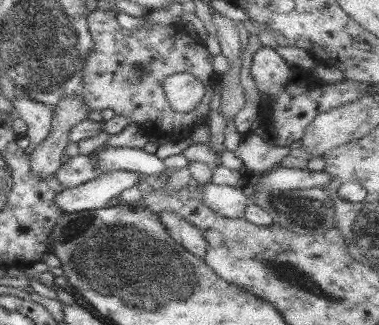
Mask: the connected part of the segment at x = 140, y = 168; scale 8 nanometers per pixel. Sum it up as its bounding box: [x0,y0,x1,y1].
[96,147,168,175]

